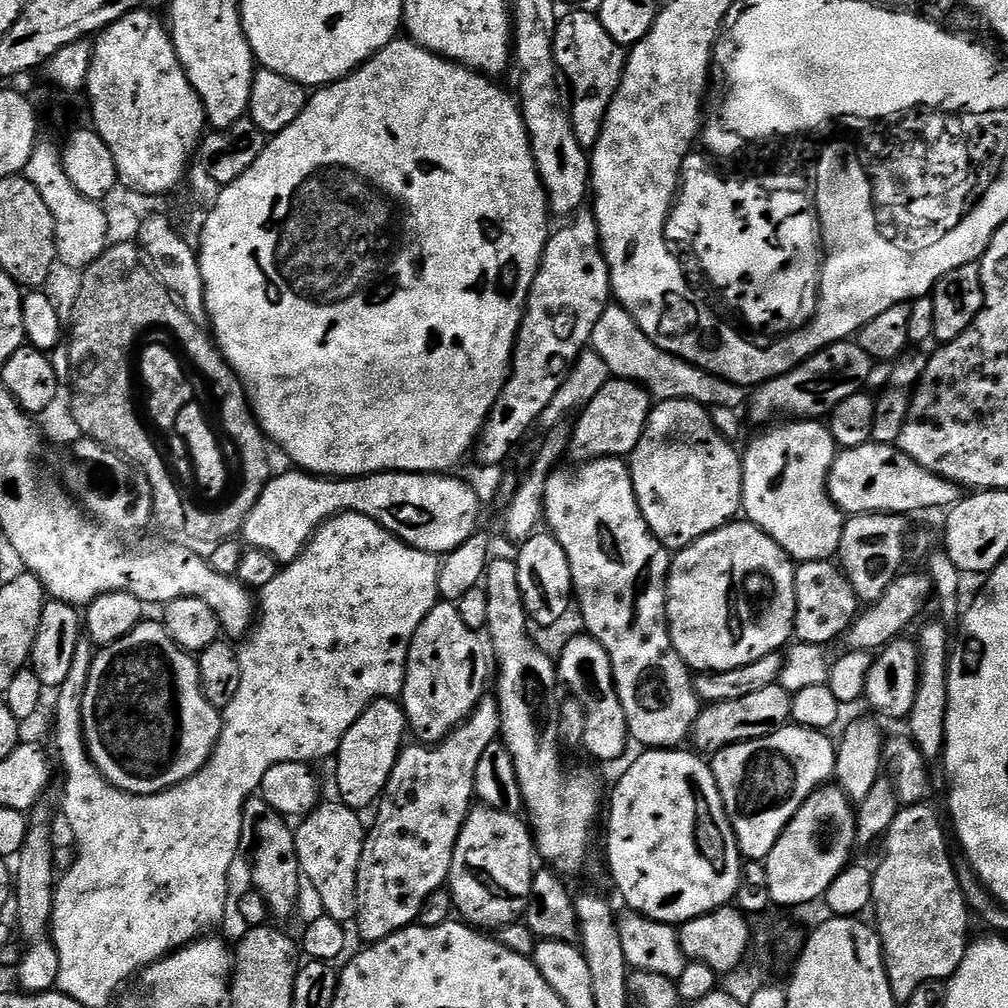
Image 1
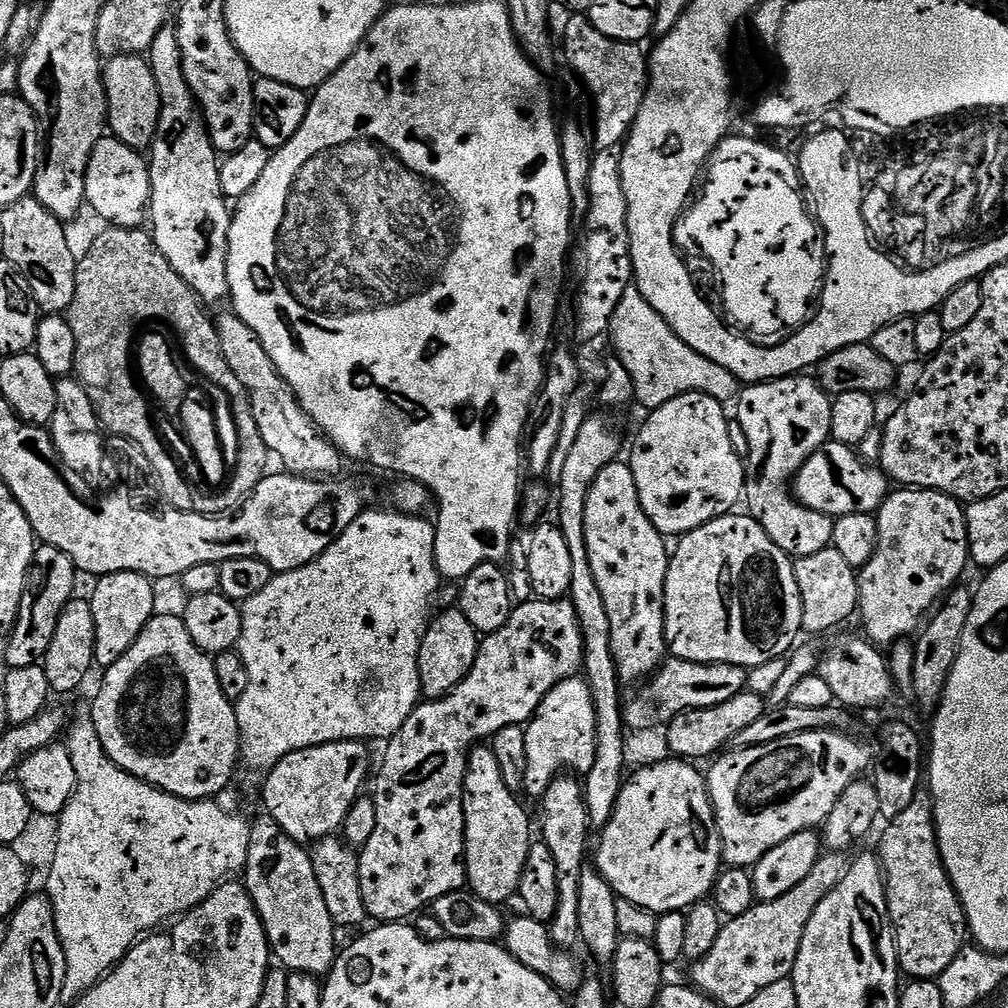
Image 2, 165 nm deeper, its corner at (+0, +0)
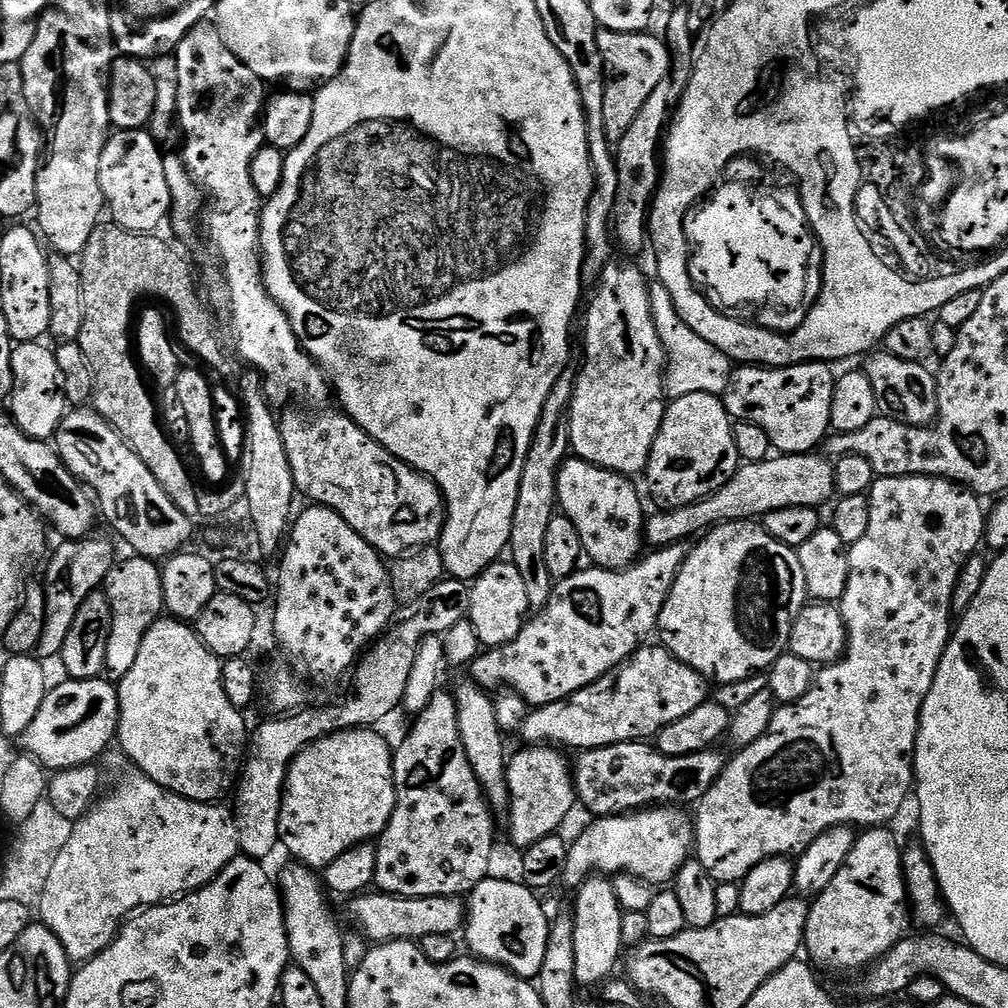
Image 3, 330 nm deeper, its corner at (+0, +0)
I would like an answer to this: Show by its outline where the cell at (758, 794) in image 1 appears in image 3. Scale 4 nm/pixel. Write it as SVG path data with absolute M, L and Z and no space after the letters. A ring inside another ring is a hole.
M882 476L879 477L872 484L870 489L870 495L868 496L870 502L870 527L866 530L866 534L858 542L851 544L848 550L848 585L846 586L846 594L839 600L838 607L840 609L840 616L844 619L844 629L848 632L848 647L842 657L842 659L828 667L823 669L824 672L815 677L814 683L810 691L806 693L801 700L794 702L793 704L785 704L777 707L772 716L772 721L769 724L768 732L764 736L758 738L757 741L750 745L741 747L736 753L737 756L727 761L724 765L723 774L718 777L712 784L712 788L705 796L702 797L698 807L695 809L696 820L694 816L694 856L695 859L700 861L702 866L706 866L706 870L714 877L717 882L721 881L743 881L750 870L754 870L754 866L758 866L763 860L769 860L771 856L783 856L785 858L791 857L793 854L799 854L804 851L805 848L810 846L810 842L814 842L814 838L818 838L828 828L839 828L841 826L857 826L856 824L864 824L860 826L884 826L892 820L900 811L904 808L904 799L909 799L910 793L914 788L914 757L916 755L916 735L920 729L920 711L924 705L924 699L926 694L930 690L930 686L934 682L936 677L936 671L940 665L940 659L942 654L946 650L949 640L952 638L954 631L954 613L952 610L952 595L954 594L954 586L958 582L958 574L962 570L965 560L969 560L972 555L977 551L976 548L979 544L982 544L984 540L984 529L986 527L986 508L983 508L981 497L976 493L968 491L967 488L955 484L953 480L941 480L934 476Z

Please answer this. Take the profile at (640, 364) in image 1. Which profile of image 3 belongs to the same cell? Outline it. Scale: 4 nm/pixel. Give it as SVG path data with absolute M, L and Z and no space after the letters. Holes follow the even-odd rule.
M658 282L649 283L648 293L654 326L662 338L665 352L665 395L672 400L696 393L722 396L734 371L732 361L682 322L678 310L674 310L674 298L670 298L670 290L666 290L666 286Z

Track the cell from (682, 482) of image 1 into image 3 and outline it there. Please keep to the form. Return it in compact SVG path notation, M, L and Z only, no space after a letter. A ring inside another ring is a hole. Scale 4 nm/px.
M709 393L686 394L665 407L664 421L654 438L646 469L657 509L671 510L705 500L736 473L742 461L738 446L734 446L733 423L723 399Z

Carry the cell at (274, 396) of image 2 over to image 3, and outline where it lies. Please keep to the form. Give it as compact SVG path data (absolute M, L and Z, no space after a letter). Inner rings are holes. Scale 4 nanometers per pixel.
M296 412L279 417L297 493L313 505L337 512L385 558L403 558L435 545L446 519L440 488L374 442L349 416L339 415L312 421Z

